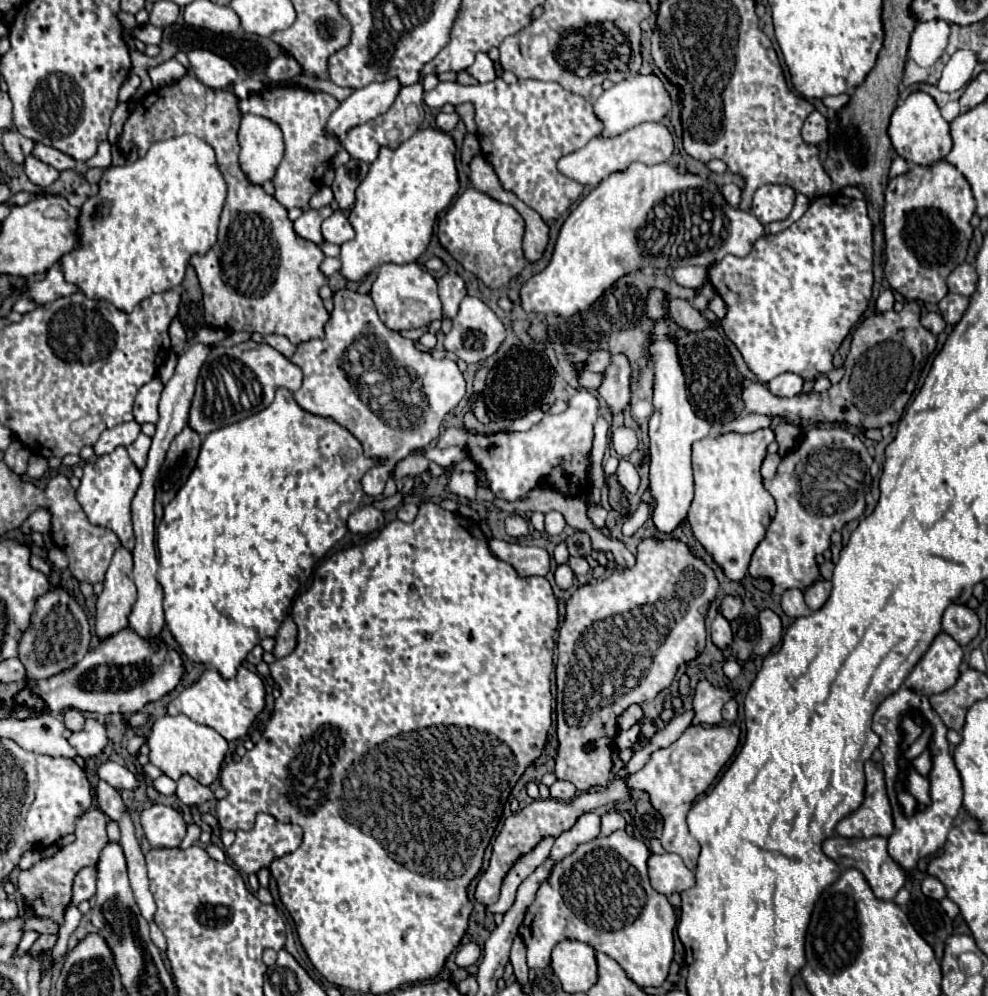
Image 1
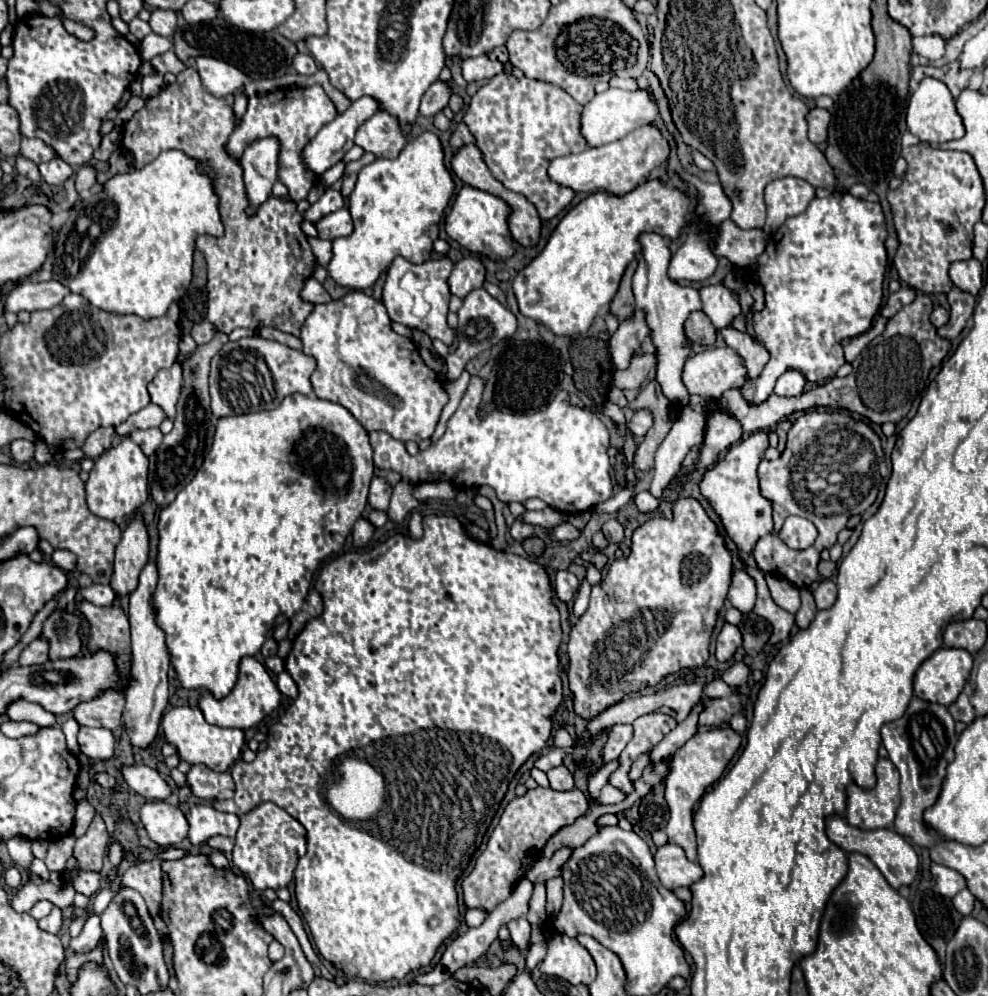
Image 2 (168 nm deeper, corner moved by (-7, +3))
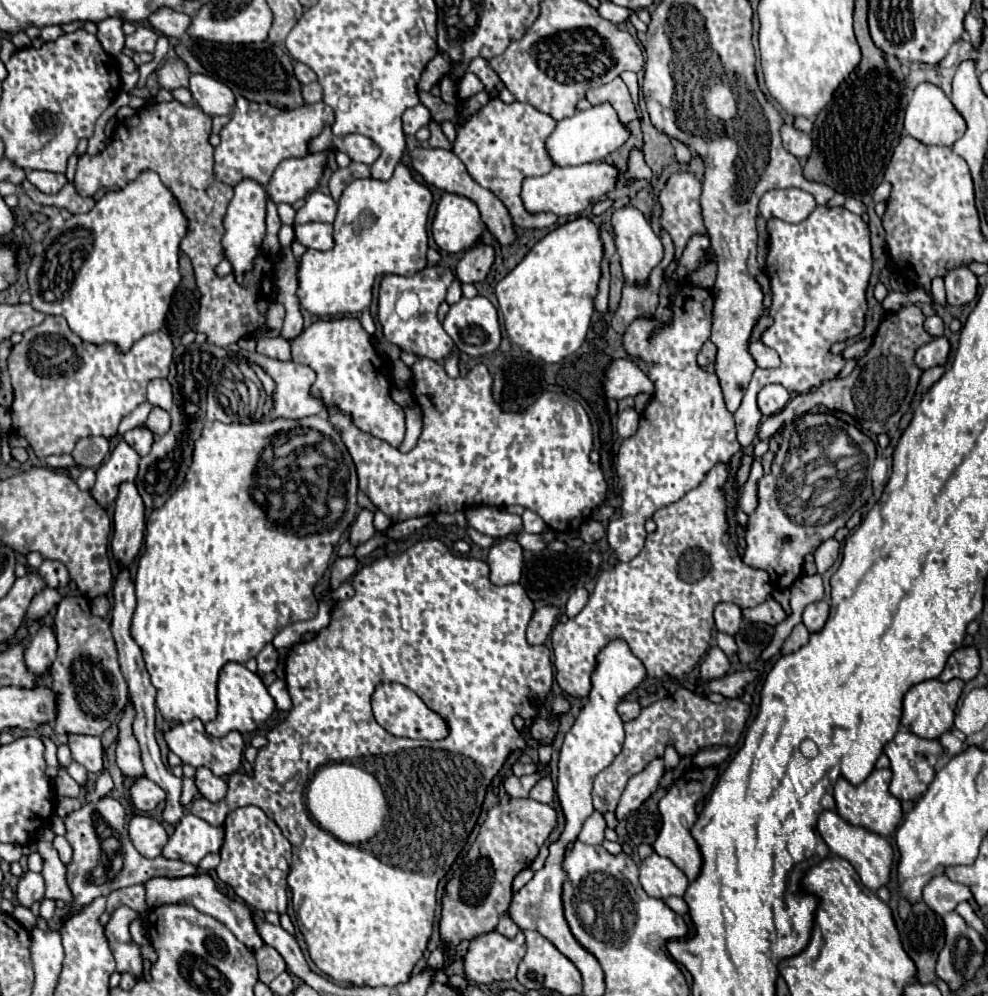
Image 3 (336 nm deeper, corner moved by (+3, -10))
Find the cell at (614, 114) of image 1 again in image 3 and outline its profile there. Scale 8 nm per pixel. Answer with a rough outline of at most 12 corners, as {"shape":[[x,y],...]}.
{"shape":[[612,105],[558,121],[554,165],[600,161],[628,139]]}

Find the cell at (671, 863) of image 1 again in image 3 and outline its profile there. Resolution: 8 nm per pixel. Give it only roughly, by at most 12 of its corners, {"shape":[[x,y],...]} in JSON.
{"shape":[[652,853],[640,863],[640,883],[650,897],[682,897],[686,875]]}

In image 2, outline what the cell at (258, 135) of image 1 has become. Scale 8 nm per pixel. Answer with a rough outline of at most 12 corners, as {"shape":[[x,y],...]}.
{"shape":[[254,140],[242,154],[248,214],[278,180],[280,140]]}

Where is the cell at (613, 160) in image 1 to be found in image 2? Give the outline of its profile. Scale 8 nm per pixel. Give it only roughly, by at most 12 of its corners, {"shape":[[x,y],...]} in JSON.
{"shape":[[646,124],[612,144],[556,158],[574,192],[630,192],[670,156]]}

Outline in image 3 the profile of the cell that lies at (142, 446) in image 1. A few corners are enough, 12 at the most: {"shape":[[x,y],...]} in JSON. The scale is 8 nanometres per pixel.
{"shape":[[144,425],[124,433],[140,455],[150,451],[154,433]]}

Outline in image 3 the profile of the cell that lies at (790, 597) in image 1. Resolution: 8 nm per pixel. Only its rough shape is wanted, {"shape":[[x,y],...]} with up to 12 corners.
{"shape":[[802,623],[792,629],[782,645],[782,653],[794,653],[810,637]]}

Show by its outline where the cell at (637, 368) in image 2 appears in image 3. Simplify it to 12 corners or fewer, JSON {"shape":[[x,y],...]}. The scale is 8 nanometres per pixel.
{"shape":[[706,341],[698,353],[698,365],[710,367],[716,359],[716,345]]}

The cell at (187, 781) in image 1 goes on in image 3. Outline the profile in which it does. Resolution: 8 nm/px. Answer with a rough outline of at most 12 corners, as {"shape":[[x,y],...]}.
{"shape":[[198,767],[196,785],[208,801],[224,799],[224,779]]}

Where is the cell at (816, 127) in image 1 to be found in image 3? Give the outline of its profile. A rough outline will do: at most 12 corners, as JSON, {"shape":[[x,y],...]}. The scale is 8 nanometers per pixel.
{"shape":[[782,125],[780,137],[794,157],[808,157],[812,151],[810,135]]}

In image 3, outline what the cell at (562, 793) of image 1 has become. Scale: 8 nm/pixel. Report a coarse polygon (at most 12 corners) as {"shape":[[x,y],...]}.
{"shape":[[542,777],[530,791],[530,799],[550,803],[554,785],[550,777]]}

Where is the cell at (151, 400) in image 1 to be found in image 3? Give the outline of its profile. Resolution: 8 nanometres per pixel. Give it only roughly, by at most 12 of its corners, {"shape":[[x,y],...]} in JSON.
{"shape":[[168,379],[148,383],[148,401],[162,409],[172,407]]}

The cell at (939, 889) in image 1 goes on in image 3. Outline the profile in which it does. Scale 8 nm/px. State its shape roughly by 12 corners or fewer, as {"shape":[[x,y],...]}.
{"shape":[[946,875],[932,877],[922,899],[932,911],[944,915],[972,891]]}

